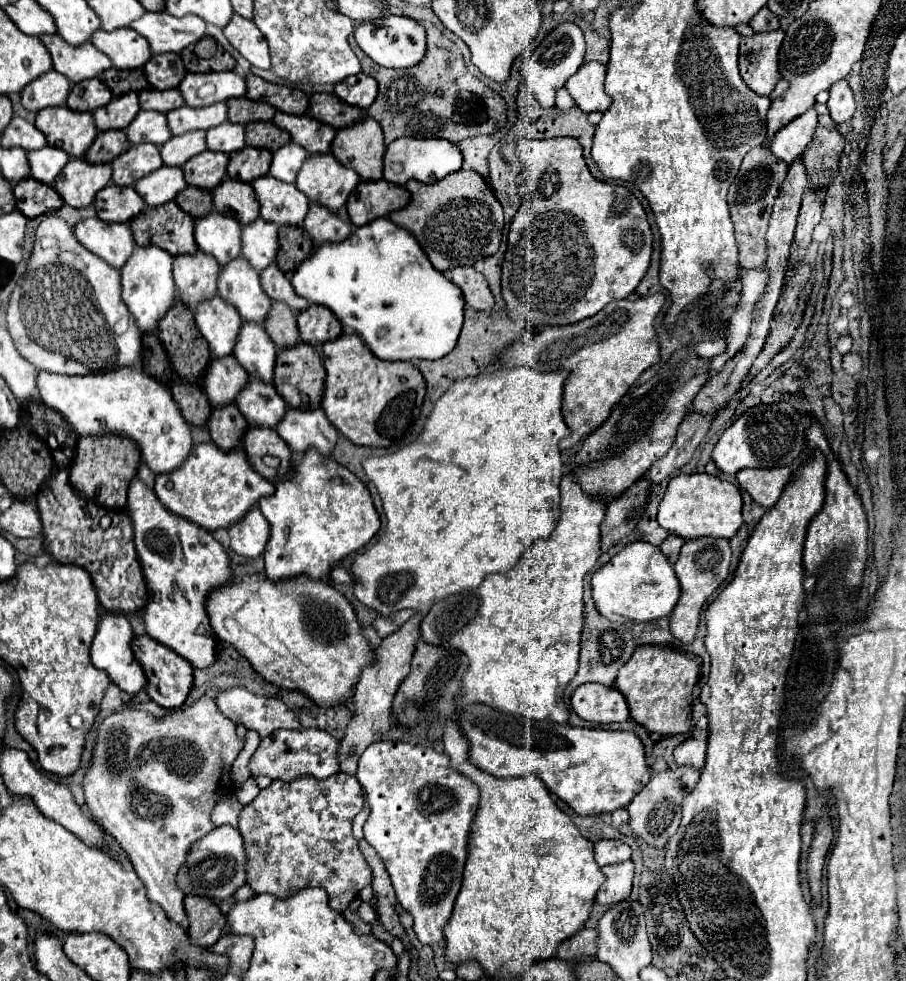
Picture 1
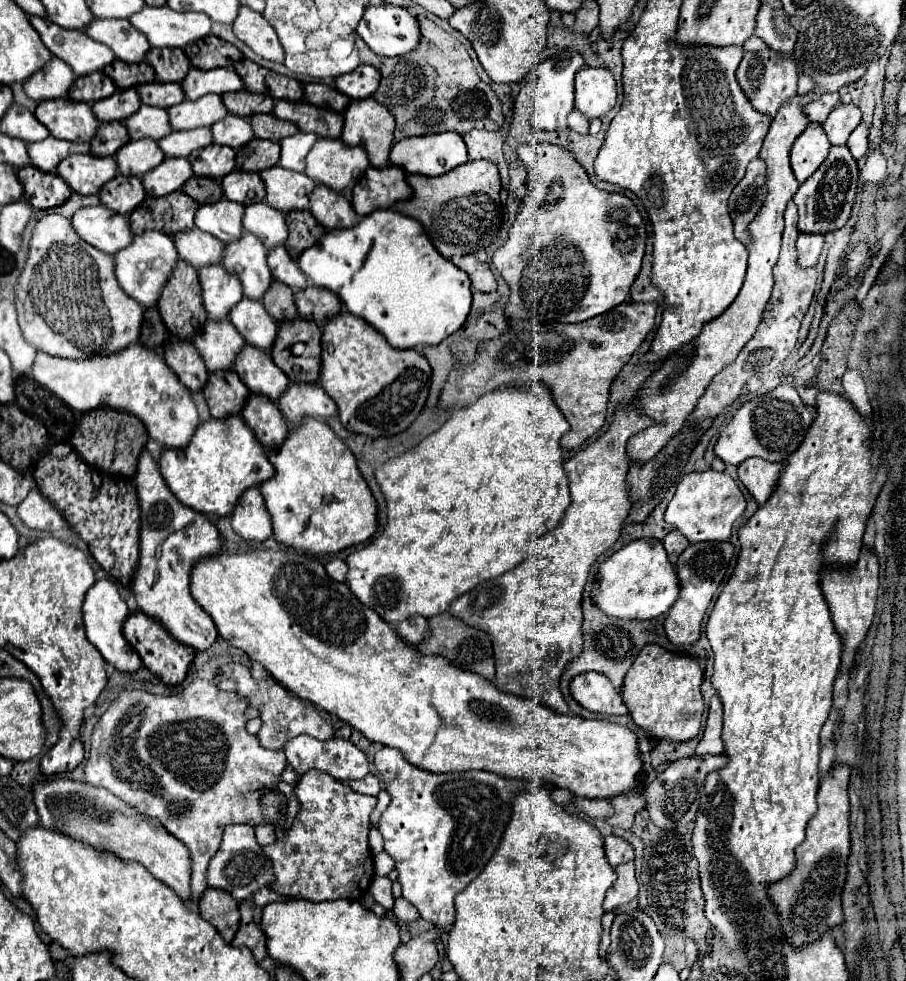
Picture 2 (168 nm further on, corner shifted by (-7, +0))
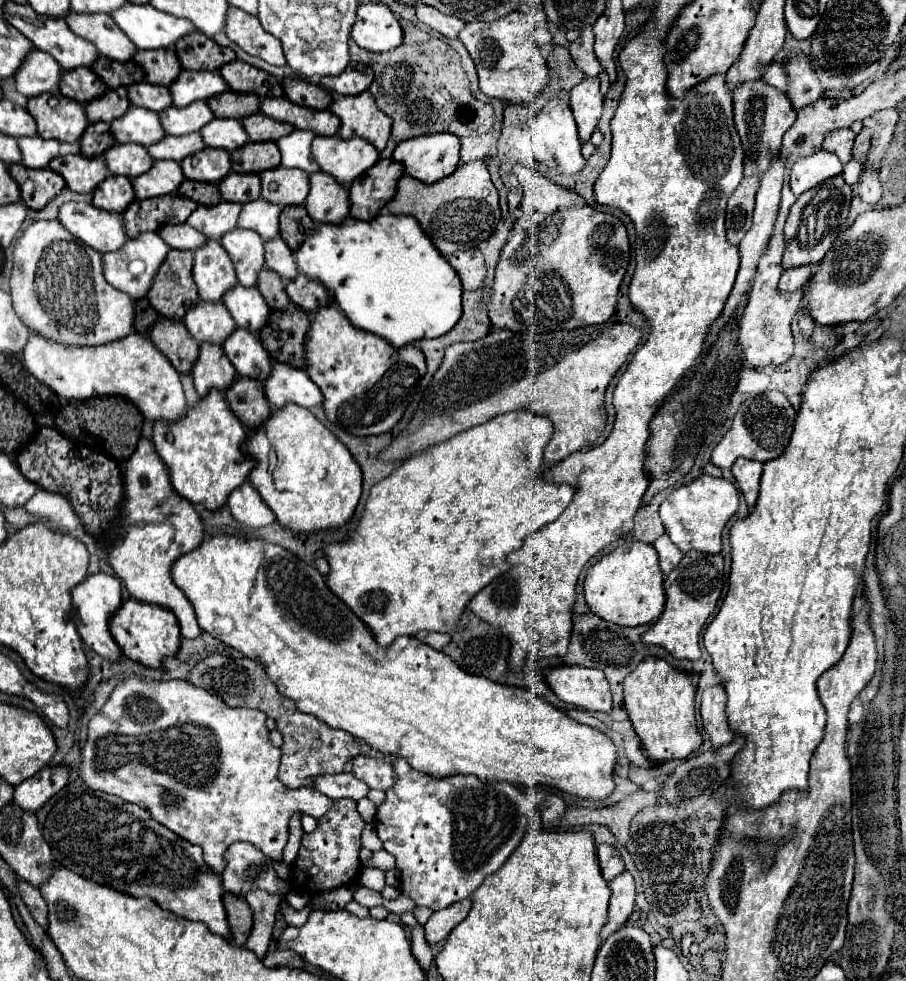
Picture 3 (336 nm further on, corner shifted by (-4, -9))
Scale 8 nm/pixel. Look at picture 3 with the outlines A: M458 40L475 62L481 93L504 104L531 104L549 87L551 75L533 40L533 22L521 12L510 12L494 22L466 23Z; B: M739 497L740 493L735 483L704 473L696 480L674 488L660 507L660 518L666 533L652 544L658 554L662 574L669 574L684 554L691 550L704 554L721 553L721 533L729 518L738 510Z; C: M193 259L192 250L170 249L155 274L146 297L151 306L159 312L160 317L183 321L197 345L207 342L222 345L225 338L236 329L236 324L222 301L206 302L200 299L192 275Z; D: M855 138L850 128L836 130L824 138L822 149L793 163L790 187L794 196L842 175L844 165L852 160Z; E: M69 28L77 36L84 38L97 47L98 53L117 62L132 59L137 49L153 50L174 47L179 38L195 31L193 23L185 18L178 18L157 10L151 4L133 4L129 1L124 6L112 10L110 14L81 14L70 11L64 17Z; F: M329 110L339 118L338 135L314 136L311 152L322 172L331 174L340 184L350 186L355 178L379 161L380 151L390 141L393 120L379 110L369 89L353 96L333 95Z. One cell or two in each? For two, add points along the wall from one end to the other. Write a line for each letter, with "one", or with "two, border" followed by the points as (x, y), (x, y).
A: one
B: two, border (666, 533), (675, 544), (683, 555)
C: two, border (199, 298), (184, 313), (181, 317), (182, 320)
D: two, border (822, 149), (825, 148), (834, 153), (844, 164)
E: two, border (109, 14), (115, 24), (137, 48)
F: two, border (338, 134), (344, 138), (364, 137), (379, 151)

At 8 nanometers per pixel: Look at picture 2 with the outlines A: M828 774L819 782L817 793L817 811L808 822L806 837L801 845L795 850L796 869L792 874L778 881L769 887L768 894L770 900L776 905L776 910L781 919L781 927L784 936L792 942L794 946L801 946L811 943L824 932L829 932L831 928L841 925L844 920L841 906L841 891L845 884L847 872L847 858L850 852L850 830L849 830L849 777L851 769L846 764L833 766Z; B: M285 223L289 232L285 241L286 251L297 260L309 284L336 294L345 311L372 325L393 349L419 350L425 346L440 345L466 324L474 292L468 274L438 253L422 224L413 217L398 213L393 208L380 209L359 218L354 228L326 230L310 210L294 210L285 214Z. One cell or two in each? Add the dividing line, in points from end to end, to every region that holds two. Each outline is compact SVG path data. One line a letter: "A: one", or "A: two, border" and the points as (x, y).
A: one
B: two, border (327, 230), (315, 244), (306, 248), (297, 259)

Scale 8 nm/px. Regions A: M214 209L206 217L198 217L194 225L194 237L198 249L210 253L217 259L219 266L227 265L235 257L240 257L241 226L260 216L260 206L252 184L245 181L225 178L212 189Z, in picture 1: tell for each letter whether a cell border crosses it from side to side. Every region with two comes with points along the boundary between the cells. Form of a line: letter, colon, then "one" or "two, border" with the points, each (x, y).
A: two, border (214, 207), (233, 216), (241, 224)

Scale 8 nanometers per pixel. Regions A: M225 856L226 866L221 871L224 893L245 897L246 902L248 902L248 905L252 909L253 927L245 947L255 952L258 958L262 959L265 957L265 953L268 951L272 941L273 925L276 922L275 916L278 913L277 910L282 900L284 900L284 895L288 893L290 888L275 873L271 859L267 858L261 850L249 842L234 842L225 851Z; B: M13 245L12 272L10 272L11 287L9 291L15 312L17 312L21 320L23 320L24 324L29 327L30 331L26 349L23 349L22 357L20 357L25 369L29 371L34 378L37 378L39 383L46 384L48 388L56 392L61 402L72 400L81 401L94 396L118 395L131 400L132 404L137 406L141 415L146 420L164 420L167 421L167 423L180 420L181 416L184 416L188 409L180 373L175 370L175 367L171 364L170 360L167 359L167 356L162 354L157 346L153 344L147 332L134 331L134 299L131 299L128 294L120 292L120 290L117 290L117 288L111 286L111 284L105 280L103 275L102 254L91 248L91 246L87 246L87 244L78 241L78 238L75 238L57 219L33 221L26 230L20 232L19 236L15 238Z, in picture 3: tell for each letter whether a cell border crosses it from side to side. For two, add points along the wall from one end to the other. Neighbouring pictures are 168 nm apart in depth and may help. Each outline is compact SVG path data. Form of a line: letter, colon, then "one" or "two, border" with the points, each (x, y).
A: two, border (284, 894), (281, 892), (271, 893), (256, 888), (251, 889), (243, 896)
B: two, border (30, 331), (36, 330), (50, 339), (75, 345), (99, 345), (124, 337), (133, 331)

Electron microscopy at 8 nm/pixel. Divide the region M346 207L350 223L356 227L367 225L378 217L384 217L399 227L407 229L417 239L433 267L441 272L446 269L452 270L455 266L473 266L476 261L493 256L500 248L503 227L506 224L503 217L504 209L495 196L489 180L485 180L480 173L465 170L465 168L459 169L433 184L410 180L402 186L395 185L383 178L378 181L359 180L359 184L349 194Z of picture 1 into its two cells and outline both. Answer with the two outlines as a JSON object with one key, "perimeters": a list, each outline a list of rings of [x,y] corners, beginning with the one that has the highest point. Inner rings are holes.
{"perimeters":[[[[462,168],[433,184],[410,180],[404,186],[410,194],[409,203],[403,209],[397,209],[389,214],[388,219],[414,235],[435,269],[444,272],[446,269],[452,270],[455,266],[473,266],[476,261],[482,261],[497,253],[506,224],[503,217],[504,209],[495,196],[489,180],[485,180],[480,173]]],[[[386,179],[359,180],[346,201],[350,223],[356,227],[367,225],[378,217],[388,218],[397,209],[406,207],[410,194],[405,186],[395,185]]]]}

